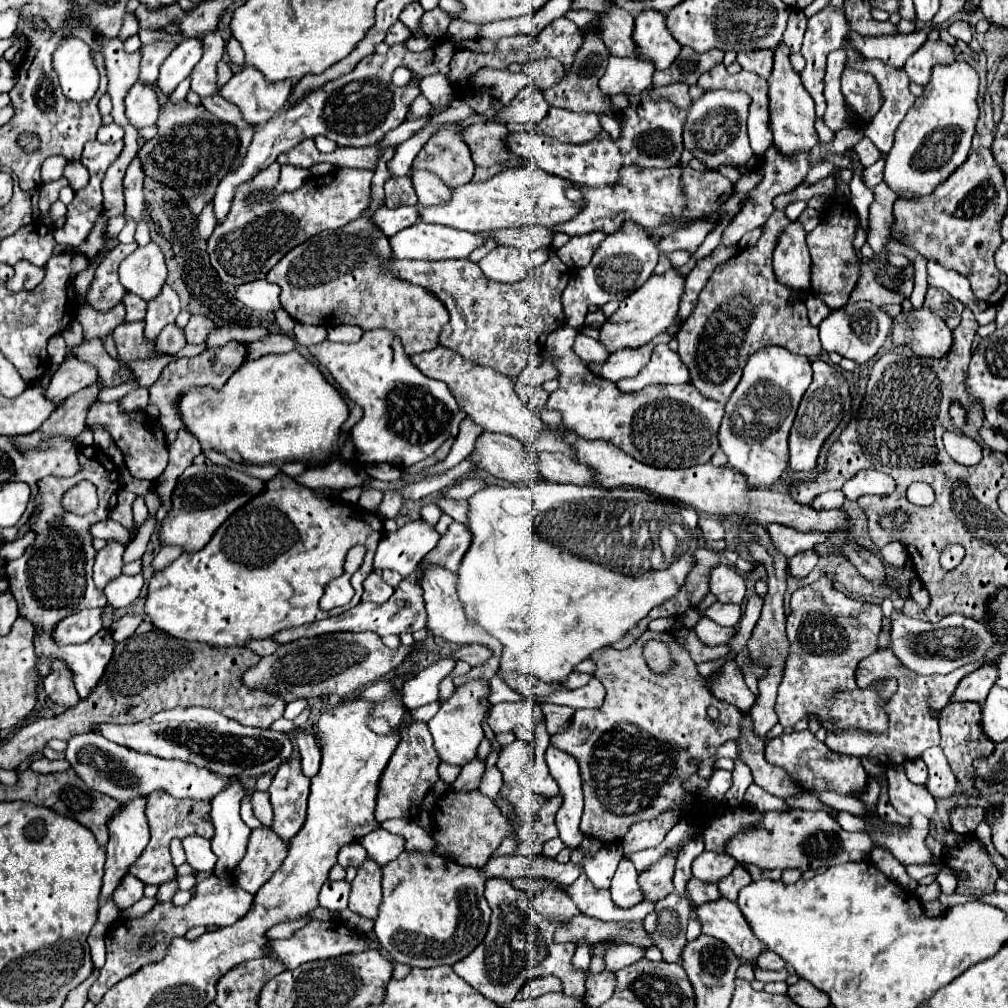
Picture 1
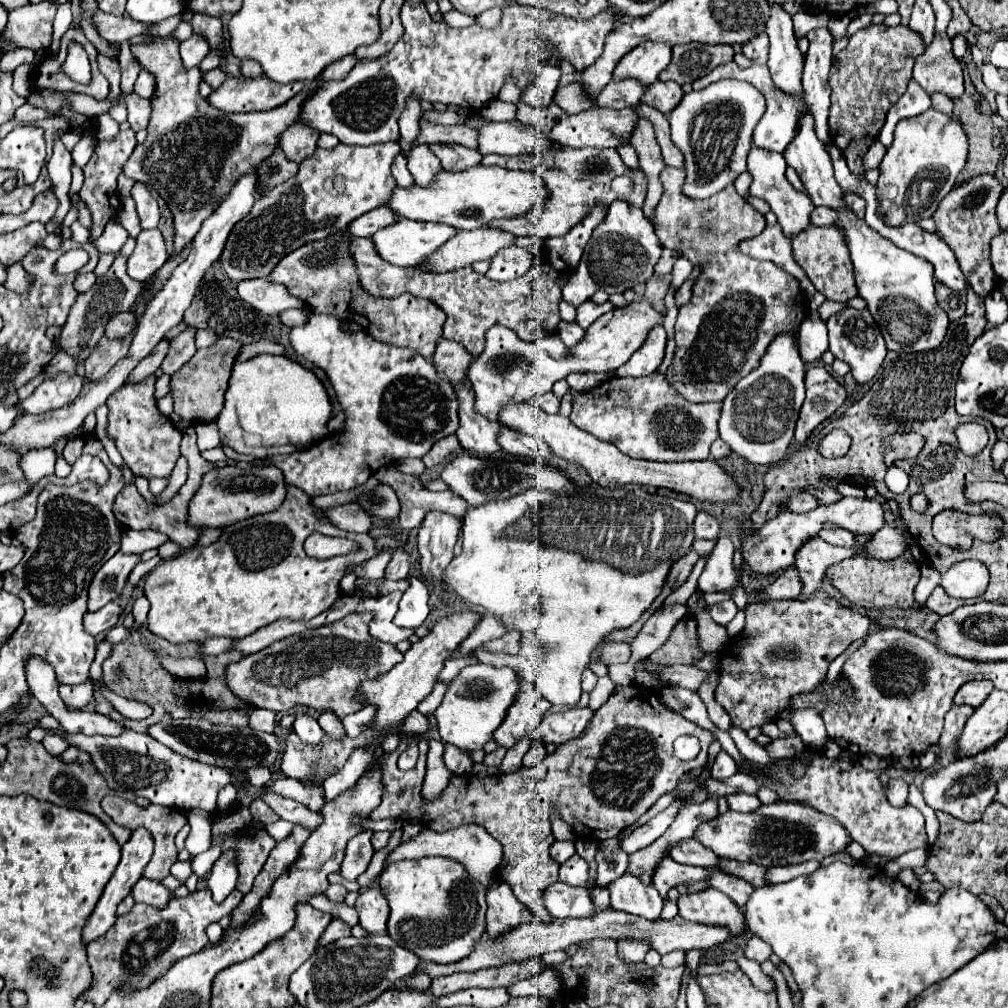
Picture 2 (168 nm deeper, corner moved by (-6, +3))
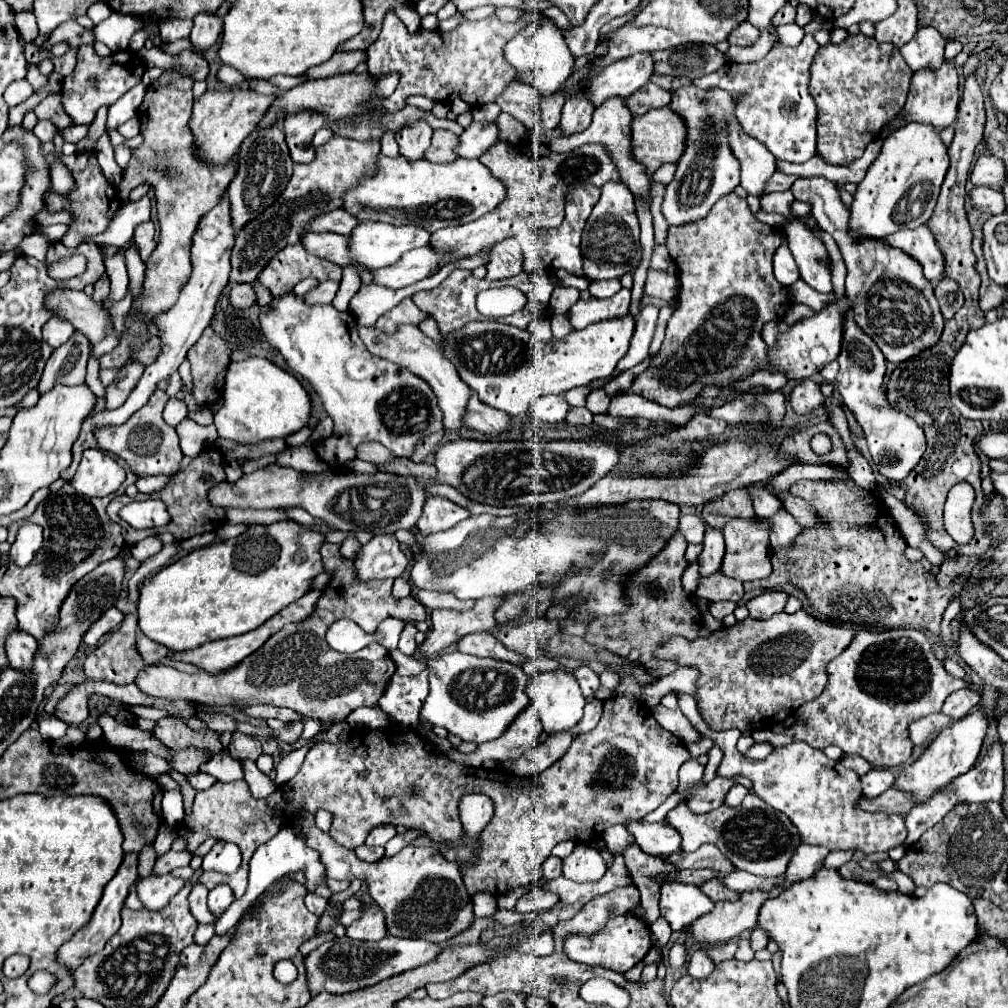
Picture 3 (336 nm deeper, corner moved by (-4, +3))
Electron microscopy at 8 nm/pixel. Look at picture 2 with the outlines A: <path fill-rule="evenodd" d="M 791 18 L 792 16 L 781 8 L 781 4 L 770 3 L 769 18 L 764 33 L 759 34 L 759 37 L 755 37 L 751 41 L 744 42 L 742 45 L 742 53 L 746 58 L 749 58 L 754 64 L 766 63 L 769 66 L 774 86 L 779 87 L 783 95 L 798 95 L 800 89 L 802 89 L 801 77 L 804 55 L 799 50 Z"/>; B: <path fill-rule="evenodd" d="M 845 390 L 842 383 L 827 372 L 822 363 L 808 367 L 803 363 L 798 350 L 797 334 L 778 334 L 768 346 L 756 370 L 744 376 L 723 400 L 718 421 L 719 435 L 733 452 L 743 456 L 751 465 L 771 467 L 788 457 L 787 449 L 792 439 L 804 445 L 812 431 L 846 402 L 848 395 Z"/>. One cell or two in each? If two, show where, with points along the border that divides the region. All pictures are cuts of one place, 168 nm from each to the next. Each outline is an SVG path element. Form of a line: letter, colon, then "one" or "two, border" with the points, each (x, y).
A: two, border (764, 33), (768, 41), (766, 63)
B: two, border (806, 366), (804, 373), (805, 394), (798, 411), (793, 431), (794, 438)

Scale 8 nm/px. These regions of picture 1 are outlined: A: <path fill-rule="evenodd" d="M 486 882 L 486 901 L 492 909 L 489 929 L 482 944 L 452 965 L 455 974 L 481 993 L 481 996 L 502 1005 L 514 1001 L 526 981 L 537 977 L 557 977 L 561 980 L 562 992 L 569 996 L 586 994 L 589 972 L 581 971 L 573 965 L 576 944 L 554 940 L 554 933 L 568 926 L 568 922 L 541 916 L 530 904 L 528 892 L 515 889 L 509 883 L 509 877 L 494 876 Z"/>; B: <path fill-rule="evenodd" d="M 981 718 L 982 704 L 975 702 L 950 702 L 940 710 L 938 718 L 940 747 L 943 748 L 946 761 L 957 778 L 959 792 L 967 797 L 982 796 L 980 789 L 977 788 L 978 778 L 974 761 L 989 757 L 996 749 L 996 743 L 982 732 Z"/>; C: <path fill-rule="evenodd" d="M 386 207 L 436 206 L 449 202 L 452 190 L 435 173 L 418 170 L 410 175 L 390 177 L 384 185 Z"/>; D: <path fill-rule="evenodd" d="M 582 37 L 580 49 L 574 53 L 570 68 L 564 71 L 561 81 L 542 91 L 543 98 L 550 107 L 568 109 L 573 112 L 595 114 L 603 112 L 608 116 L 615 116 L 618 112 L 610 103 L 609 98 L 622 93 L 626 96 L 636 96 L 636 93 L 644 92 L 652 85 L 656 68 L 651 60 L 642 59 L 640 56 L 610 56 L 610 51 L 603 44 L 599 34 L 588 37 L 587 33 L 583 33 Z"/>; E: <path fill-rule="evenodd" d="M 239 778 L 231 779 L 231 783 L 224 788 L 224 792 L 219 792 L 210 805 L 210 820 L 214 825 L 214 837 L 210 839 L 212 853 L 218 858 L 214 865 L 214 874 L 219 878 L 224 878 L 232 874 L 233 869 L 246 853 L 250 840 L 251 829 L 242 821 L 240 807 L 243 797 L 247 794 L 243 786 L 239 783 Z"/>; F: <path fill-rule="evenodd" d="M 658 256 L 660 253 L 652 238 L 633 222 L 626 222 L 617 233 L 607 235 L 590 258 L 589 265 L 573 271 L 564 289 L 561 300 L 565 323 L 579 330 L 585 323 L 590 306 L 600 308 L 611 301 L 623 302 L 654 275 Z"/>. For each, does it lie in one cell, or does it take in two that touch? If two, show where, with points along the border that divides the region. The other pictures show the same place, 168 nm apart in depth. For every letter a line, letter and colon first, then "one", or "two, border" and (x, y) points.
A: one
B: one
C: two, border (410, 175), (414, 190), (418, 205)
D: two, border (610, 56), (606, 69), (598, 81), (601, 92), (608, 99)
E: one
F: one

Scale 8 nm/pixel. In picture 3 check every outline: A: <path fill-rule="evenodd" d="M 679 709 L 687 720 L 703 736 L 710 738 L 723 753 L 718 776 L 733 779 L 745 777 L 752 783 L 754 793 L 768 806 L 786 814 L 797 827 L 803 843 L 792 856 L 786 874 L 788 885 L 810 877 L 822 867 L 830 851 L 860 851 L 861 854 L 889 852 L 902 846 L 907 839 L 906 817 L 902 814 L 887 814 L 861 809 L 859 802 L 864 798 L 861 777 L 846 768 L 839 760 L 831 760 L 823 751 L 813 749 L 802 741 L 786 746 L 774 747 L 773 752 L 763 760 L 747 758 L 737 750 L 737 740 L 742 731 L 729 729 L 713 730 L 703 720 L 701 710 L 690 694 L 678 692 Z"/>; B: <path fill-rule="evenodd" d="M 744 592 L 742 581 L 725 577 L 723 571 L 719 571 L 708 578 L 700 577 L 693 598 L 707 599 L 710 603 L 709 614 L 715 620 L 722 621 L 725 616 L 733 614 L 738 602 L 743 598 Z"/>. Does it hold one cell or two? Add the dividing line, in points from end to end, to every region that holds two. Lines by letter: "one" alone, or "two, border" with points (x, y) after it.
A: two, border (803, 843), (820, 844), (829, 851)
B: two, border (710, 603), (718, 600), (730, 600), (737, 603)

